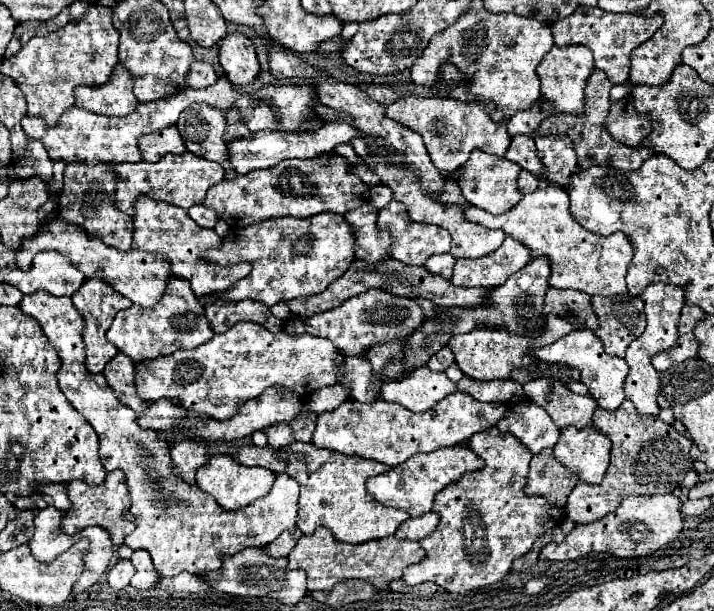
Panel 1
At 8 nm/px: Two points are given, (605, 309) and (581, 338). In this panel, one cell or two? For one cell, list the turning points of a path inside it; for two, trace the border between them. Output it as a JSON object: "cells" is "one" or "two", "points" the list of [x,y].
{"cells":"two","points":[[594,332],[600,338],[600,341],[603,343],[604,349],[606,350],[606,353],[608,355],[624,358]]}

